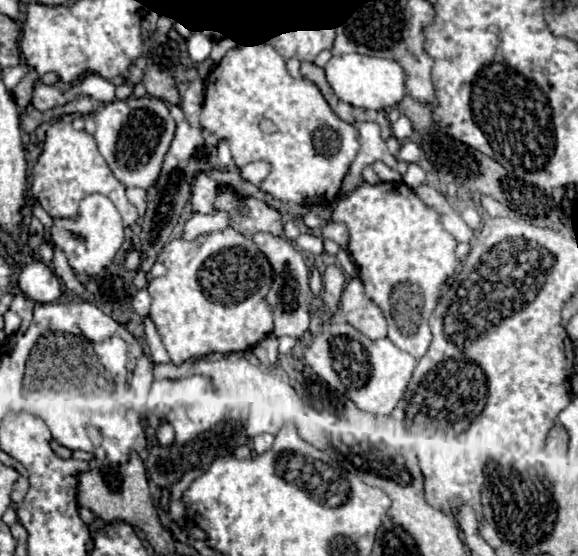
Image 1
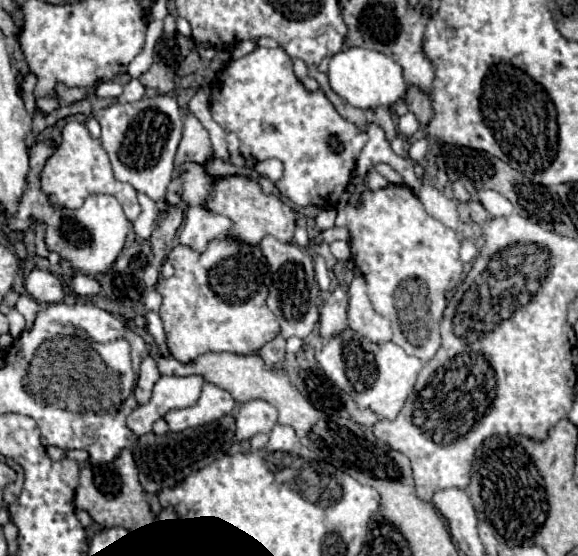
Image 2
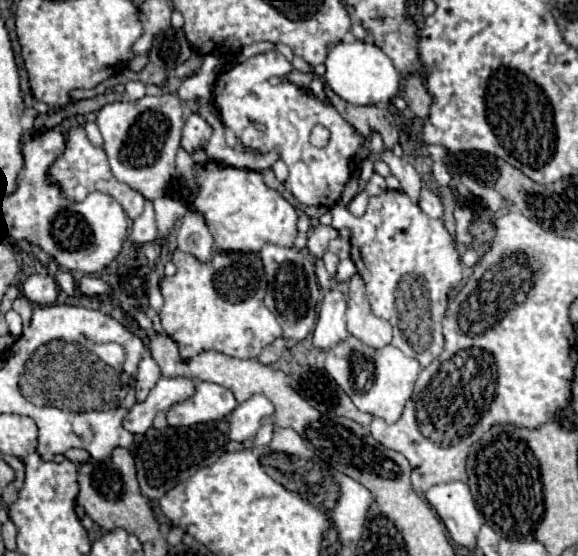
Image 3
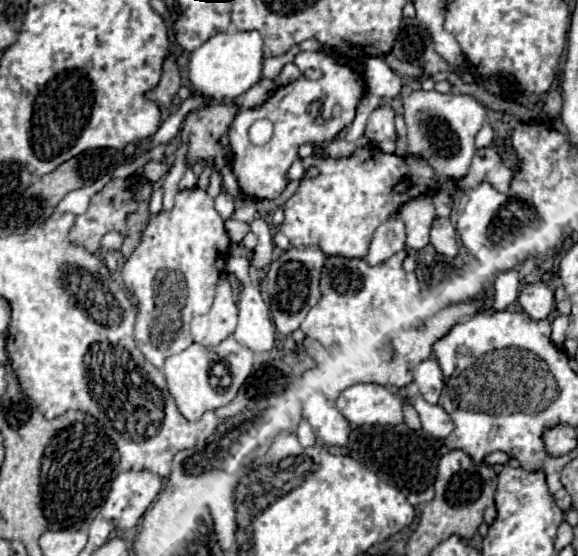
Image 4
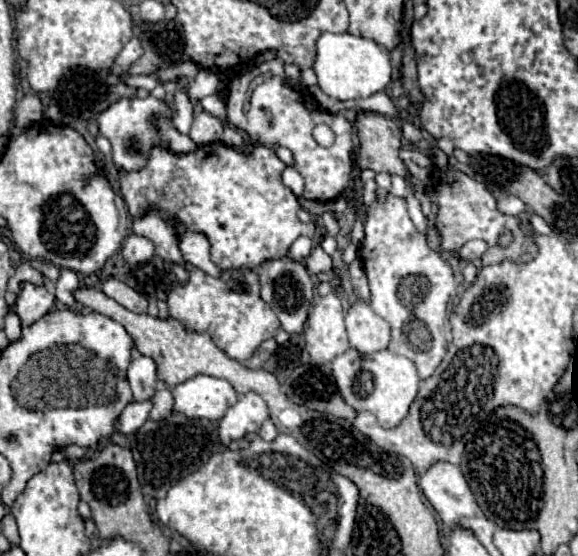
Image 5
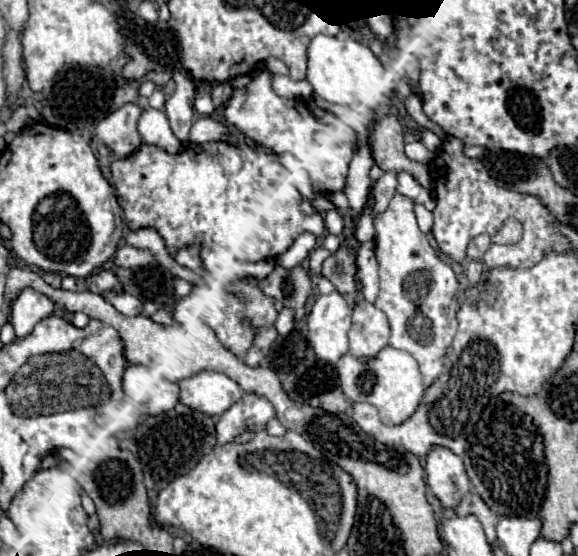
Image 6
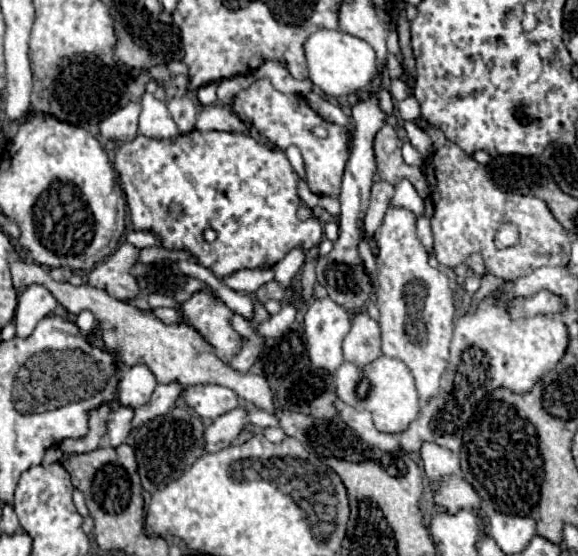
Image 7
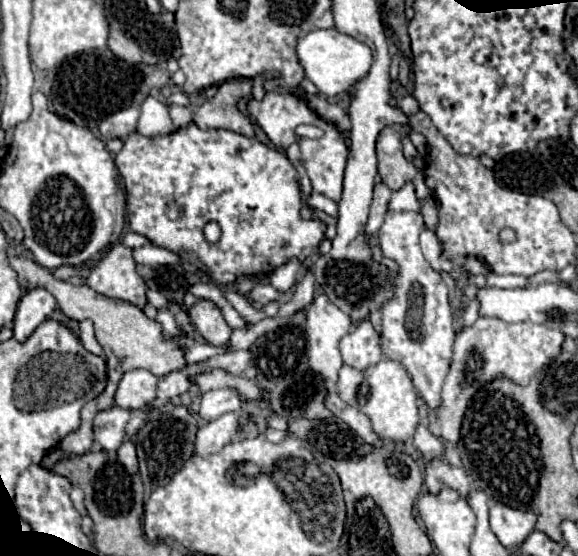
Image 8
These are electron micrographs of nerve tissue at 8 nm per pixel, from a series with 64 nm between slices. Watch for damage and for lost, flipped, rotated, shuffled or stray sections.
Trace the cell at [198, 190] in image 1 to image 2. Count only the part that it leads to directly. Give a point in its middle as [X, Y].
[197, 182]

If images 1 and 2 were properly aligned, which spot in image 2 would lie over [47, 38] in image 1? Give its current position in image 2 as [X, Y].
[54, 39]

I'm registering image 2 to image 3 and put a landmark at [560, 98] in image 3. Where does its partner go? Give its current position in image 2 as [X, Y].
[560, 98]

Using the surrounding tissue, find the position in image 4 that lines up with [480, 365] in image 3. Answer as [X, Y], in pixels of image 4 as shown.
[102, 361]

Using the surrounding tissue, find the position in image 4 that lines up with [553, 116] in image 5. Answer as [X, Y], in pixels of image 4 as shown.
[29, 112]

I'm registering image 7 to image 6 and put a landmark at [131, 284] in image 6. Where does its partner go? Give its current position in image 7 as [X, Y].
[135, 279]

